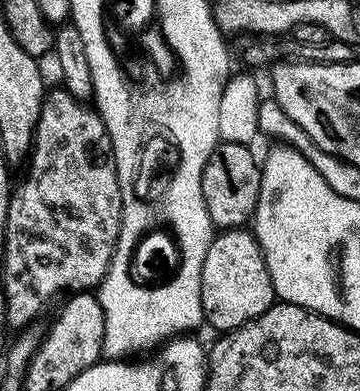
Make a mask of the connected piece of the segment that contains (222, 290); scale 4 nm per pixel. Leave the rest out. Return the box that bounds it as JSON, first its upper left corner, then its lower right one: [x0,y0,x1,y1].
[200,228,275,331]

